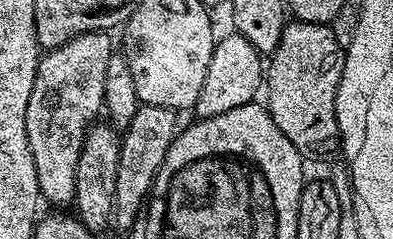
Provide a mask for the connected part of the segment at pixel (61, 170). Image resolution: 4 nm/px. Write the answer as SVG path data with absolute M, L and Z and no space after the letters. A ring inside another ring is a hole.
M89 31L77 35L64 45L47 50L39 58L36 81L32 85L32 97L28 97L28 145L32 149L32 161L36 161L38 194L50 203L73 204L76 189L77 162L85 143L86 132L92 121L97 120L103 110L104 81L108 73L108 61L115 54L116 47L110 44L111 36L105 31Z

